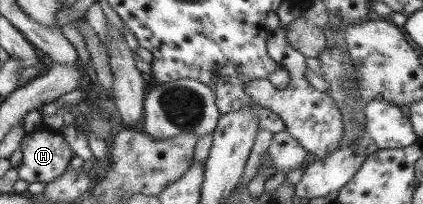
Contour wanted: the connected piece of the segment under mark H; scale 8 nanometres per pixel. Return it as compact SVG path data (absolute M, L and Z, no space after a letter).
M46 126L24 134L17 149L22 155L17 177L27 183L53 181L69 169L68 162L73 157L63 137Z

